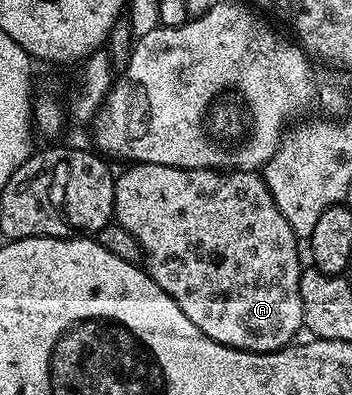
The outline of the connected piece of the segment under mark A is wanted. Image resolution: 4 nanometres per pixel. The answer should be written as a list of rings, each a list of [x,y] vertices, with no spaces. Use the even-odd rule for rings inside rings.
[[[132,163],[125,166],[125,169],[121,175],[117,174],[113,182],[112,193],[112,214],[115,222],[122,229],[126,231],[139,244],[140,254],[142,256],[143,266],[146,268],[147,274],[154,280],[161,289],[168,294],[169,297],[176,303],[178,309],[182,311],[194,323],[198,325],[198,329],[202,333],[206,333],[208,339],[218,341],[223,347],[237,347],[240,351],[280,351],[283,347],[289,346],[297,338],[295,337],[299,331],[302,331],[304,327],[304,314],[302,313],[302,293],[300,292],[300,272],[302,270],[302,264],[300,264],[300,251],[298,246],[298,240],[294,229],[290,225],[290,221],[286,221],[286,217],[282,217],[282,213],[278,209],[278,205],[274,201],[274,197],[270,193],[270,189],[264,183],[263,174],[255,171],[213,171],[212,169],[186,169],[185,167],[171,167],[170,165],[154,165],[153,163]]]

